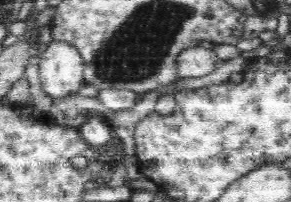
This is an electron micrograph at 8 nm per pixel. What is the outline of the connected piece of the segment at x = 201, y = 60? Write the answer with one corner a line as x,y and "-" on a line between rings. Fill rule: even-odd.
190,47
177,56
176,62
179,78
198,78
216,70
218,55
214,49

